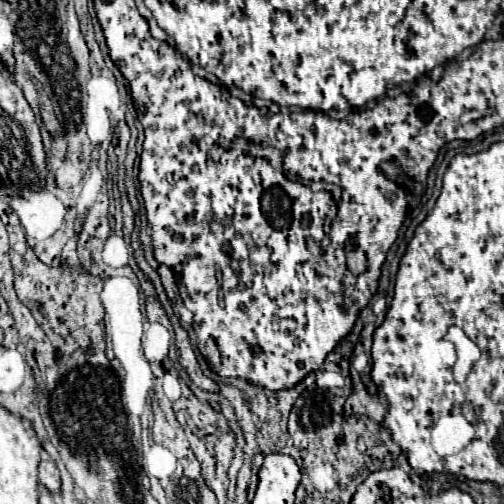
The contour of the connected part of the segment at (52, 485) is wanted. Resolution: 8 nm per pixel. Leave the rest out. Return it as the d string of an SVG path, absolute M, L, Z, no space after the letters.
M42 461L40 463L40 471L38 471L40 483L50 491L50 493L58 493L60 491L60 473L54 465L54 461Z

